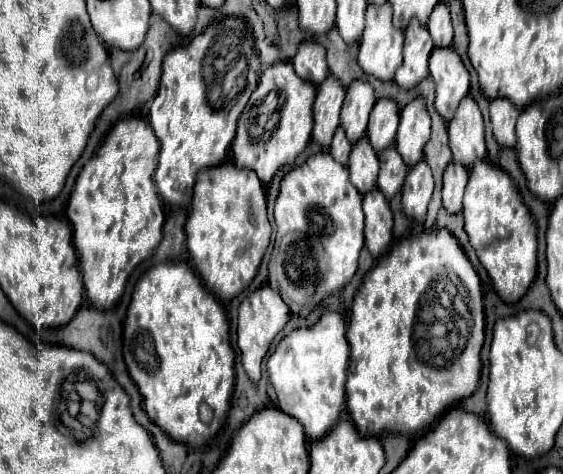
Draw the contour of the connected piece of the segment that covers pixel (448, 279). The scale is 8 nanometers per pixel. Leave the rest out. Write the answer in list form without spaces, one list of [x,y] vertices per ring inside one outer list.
[[[426,229],[398,239],[396,247],[384,253],[366,273],[352,303],[346,337],[350,343],[346,405],[358,433],[364,437],[382,431],[398,431],[402,435],[422,433],[454,403],[470,397],[480,381],[484,305],[480,279],[458,239],[446,229]]]

